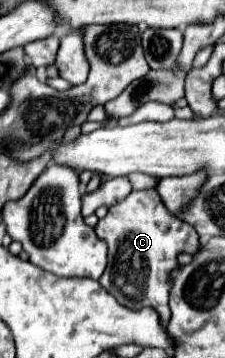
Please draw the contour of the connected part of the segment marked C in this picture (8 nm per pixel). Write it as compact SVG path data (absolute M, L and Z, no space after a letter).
M156 189L132 191L124 201L112 205L108 215L98 221L96 235L108 245L108 265L100 277L100 285L116 297L118 303L130 309L154 307L162 323L170 319L168 307L168 273L178 267L176 255L180 251L196 253L200 247L200 237L192 225L172 217Z

